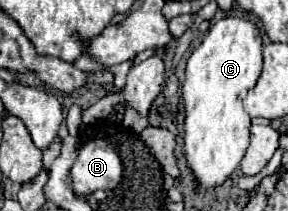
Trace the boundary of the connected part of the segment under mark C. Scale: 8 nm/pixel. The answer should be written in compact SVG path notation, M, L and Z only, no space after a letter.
M221 18L217 20L209 32L203 36L201 44L189 56L185 68L185 82L183 82L183 102L185 102L185 122L183 122L183 152L187 158L187 166L195 176L197 190L211 190L221 186L243 160L243 154L249 146L249 124L251 118L243 108L243 98L247 92L257 84L261 74L261 48L263 40L259 28L245 20L245 18Z

